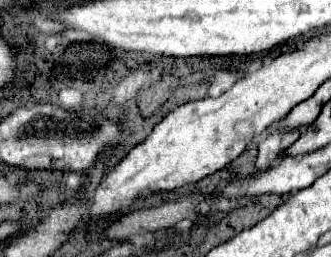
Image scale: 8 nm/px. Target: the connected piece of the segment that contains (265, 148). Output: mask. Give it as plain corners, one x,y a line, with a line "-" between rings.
269,129
267,137
259,143
259,157
257,157
257,169
265,169
271,165
271,161
279,159
281,151
295,143
301,135
301,129

